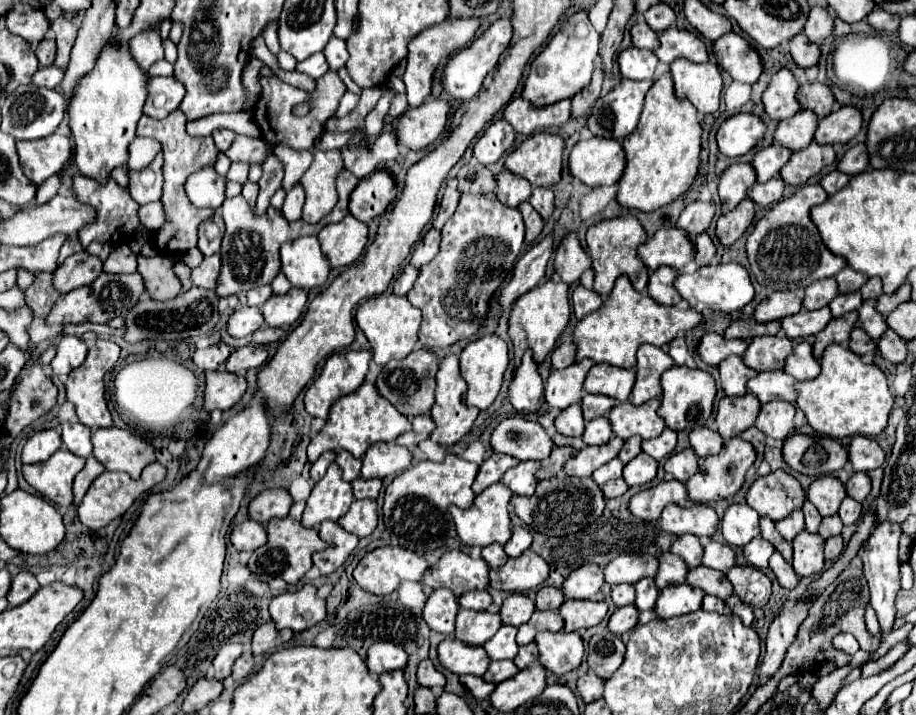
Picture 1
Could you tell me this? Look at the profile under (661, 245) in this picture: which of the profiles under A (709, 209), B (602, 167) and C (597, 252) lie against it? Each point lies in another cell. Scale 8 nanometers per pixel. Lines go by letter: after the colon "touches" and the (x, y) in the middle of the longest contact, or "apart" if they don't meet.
A: touches (685, 230)
B: apart
C: touches (640, 258)

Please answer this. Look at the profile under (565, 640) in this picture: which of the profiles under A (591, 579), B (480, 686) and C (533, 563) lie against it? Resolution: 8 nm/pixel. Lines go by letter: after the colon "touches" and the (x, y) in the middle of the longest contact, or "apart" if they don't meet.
A: apart
B: apart
C: apart

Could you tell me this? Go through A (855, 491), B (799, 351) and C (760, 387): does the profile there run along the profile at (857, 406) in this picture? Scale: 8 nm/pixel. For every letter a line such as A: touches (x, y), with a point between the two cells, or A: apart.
A: apart
B: touches (812, 378)
C: touches (797, 392)

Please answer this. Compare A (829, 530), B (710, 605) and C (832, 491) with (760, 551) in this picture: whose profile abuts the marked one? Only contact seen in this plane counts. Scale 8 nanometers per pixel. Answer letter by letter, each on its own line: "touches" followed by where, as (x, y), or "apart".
A: apart
B: apart
C: apart

